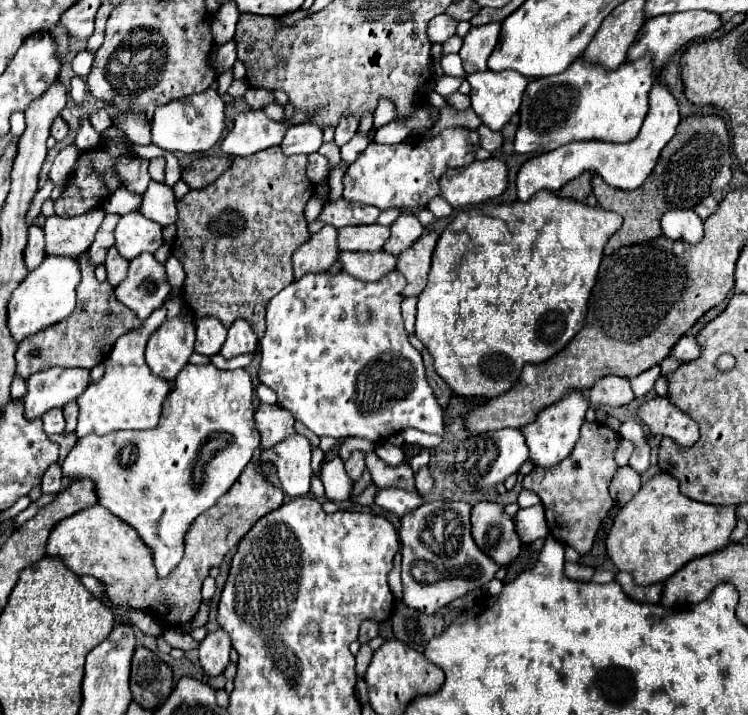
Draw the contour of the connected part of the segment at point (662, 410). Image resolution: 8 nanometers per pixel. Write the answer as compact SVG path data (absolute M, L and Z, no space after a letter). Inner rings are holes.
M660 396L640 404L638 418L650 428L652 434L668 436L680 446L692 446L700 436L698 424Z

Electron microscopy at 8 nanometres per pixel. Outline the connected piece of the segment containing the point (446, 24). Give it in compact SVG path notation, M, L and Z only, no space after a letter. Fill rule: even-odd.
M440 14L440 16L430 20L430 24L428 24L428 38L432 42L446 42L450 36L456 34L456 26L458 26L458 20L454 20L448 14Z

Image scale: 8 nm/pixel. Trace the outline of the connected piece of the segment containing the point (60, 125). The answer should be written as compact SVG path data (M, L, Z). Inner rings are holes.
M56 116L56 118L54 118L50 134L56 138L56 142L60 142L60 140L66 138L66 134L68 134L68 124L62 120L62 116Z

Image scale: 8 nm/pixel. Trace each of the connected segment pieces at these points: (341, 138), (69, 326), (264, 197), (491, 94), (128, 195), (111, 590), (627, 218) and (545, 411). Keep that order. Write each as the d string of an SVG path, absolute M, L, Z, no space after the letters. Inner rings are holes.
M352 118L340 120L340 124L336 126L336 138L334 138L336 146L338 148L344 146L344 142L348 142L356 134L356 130L358 130L358 120L352 120Z
M88 252L78 256L82 268L82 282L78 288L78 302L68 320L54 324L52 328L44 328L28 338L24 338L16 350L16 372L22 378L28 378L36 372L62 366L62 368L94 368L100 360L106 360L112 344L124 332L138 328L140 320L132 310L120 304L114 296L114 286L108 282L98 282L94 276L94 264L88 260Z
M280 146L268 148L250 158L234 158L228 172L224 172L216 182L200 190L190 190L176 202L178 232L172 254L184 266L186 280L182 296L196 318L214 316L224 324L224 328L234 320L244 318L258 338L264 336L266 304L294 280L290 256L310 238L304 220L304 206L312 198L314 186L306 176L306 158L308 156L284 156Z
M486 70L480 74L468 76L468 82L472 86L472 92L470 92L472 110L482 120L482 124L486 124L492 130L500 130L518 112L520 102L522 102L522 94L528 84L528 80L524 80L524 76L520 76L518 72L512 72L512 70L504 70L504 72Z
M118 188L104 204L102 210L106 214L128 214L128 210L136 210L140 206L140 196L134 192L128 192L126 188Z
M252 466L244 468L240 480L236 480L234 488L228 490L228 496L194 520L192 528L186 536L186 552L182 562L172 570L166 578L152 576L152 554L150 548L144 546L140 536L134 532L132 526L116 518L108 508L94 504L76 512L70 518L58 522L46 542L48 556L60 556L66 566L78 576L94 576L106 584L108 596L118 606L128 602L136 610L146 610L154 614L160 622L170 626L182 626L194 618L198 606L202 602L200 588L208 570L212 566L220 566L224 556L236 548L238 540L268 512L280 508L284 502L284 492L256 472Z
M718 114L710 116L688 116L682 118L674 138L668 142L668 148L660 154L660 164L652 170L652 176L644 180L644 184L632 192L624 192L604 184L602 176L592 178L592 190L602 208L618 212L624 218L620 230L608 240L604 254L612 254L620 246L644 242L660 236L660 216L668 210L676 208L694 208L706 196L722 190L730 182L730 166L732 166L732 152L730 152L730 138L724 120Z
M580 390L568 392L552 406L542 408L540 414L536 416L536 420L522 428L522 434L524 434L526 444L530 448L530 460L536 466L544 466L544 468L554 466L560 460L564 460L572 452L572 448L578 440L578 432L580 432L580 426L584 424L584 416L586 416L588 408L590 408L590 402L584 396L584 392L580 392Z

